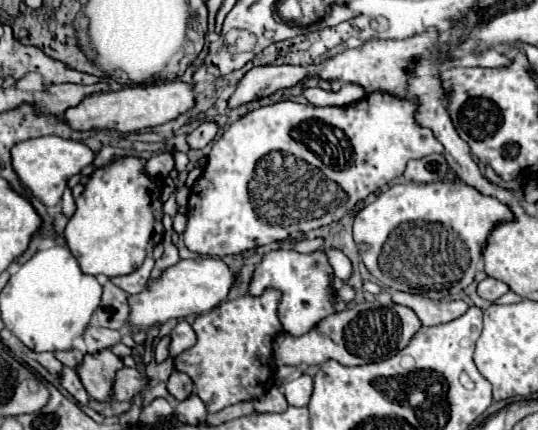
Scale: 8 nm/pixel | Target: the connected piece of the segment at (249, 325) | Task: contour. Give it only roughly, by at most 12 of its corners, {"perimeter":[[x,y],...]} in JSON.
{"perimeter":[[280,291],[192,323],[173,367],[208,413],[260,399],[274,379]]}

